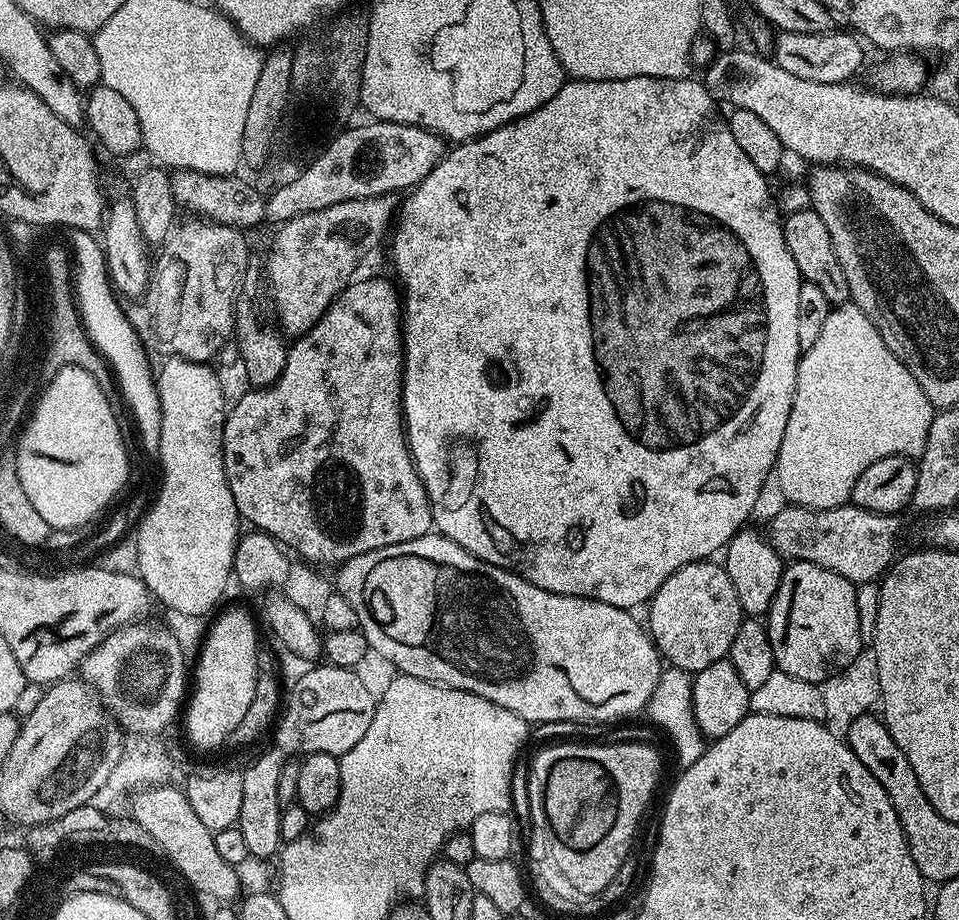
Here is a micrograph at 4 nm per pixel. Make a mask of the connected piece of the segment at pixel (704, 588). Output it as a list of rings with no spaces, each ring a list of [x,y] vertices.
[[[697,560],[678,569],[673,576],[666,578],[647,605],[647,631],[659,655],[668,659],[667,663],[673,668],[681,668],[683,672],[695,674],[706,670],[710,662],[725,659],[730,650],[730,642],[734,642],[734,634],[738,634],[738,626],[742,619],[738,594],[734,594],[734,586],[727,572],[719,563],[712,564],[708,560]]]

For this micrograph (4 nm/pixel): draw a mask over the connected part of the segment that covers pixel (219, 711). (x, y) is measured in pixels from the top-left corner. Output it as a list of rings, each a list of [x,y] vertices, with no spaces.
[[[228,608],[212,625],[208,628],[208,637],[204,640],[204,649],[200,652],[200,661],[196,664],[196,685],[191,685],[190,699],[186,704],[186,716],[188,712],[188,736],[192,739],[192,744],[196,748],[220,748],[235,733],[236,727],[242,722],[242,718],[246,718],[246,709],[250,706],[250,698],[254,698],[254,686],[256,678],[261,671],[262,665],[256,661],[256,624],[252,621],[252,616],[248,612],[243,612],[240,608]]]

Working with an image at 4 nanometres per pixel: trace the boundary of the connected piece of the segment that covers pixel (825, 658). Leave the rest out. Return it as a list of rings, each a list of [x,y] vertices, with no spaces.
[[[789,563],[782,574],[778,594],[766,617],[770,646],[774,650],[777,669],[804,682],[820,686],[832,675],[838,674],[844,667],[849,666],[862,649],[856,592],[857,585],[842,578],[842,574],[834,574],[834,570],[826,570],[817,564]]]

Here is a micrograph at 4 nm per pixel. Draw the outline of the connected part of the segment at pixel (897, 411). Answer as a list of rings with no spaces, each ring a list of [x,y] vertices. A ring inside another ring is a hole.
[[[851,302],[837,304],[826,318],[825,324],[822,325],[822,330],[818,333],[814,346],[803,349],[800,357],[796,375],[796,393],[790,410],[790,418],[786,422],[786,434],[782,438],[782,446],[778,450],[774,480],[780,483],[780,492],[788,499],[785,501],[789,505],[801,508],[841,508],[842,505],[851,501],[854,482],[858,482],[858,478],[862,475],[862,470],[866,470],[866,466],[874,466],[874,462],[891,456],[919,458],[923,454],[926,438],[930,434],[933,415],[934,406],[926,398],[922,386],[918,386],[914,374],[910,374],[908,367],[892,353],[890,346],[886,346],[886,342],[882,342],[882,334],[874,326],[871,318],[857,304]]]

